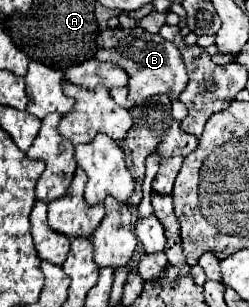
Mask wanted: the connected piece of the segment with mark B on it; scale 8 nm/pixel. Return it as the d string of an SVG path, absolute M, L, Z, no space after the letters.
M109 28L97 36L97 60L113 62L121 66L129 74L129 100L133 104L141 104L147 98L153 96L169 96L171 100L179 98L179 94L187 86L187 70L183 66L179 50L163 40L159 34L149 34L143 28L131 28L131 30L119 30Z

